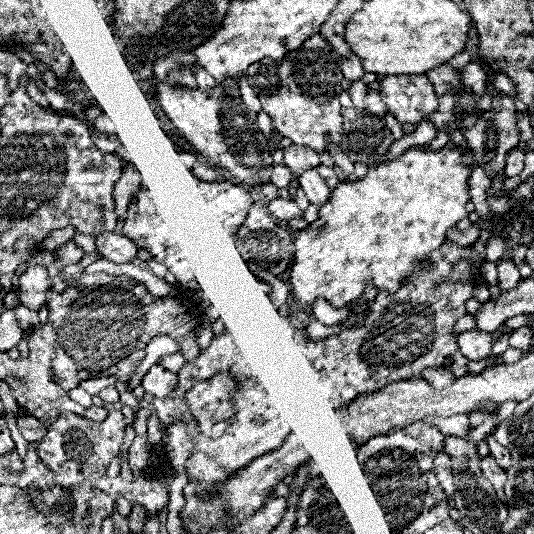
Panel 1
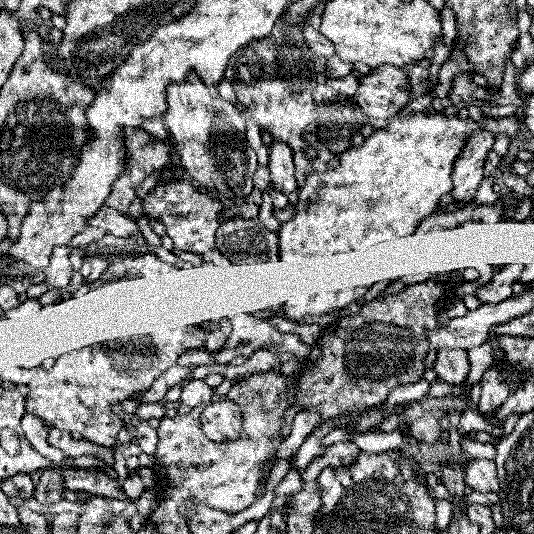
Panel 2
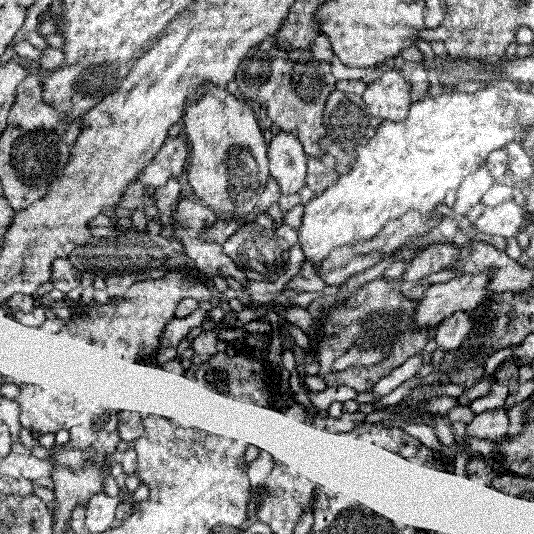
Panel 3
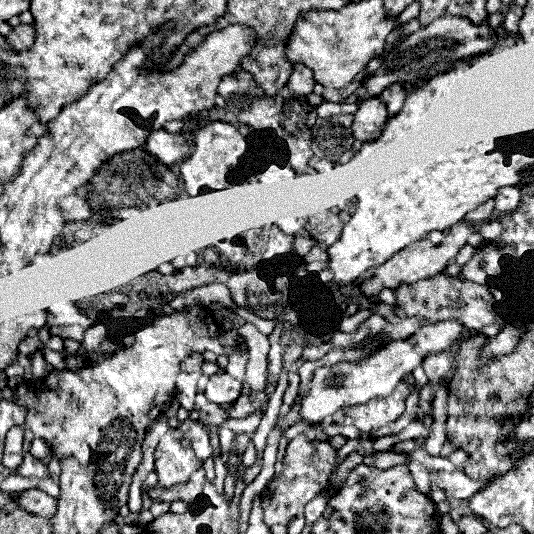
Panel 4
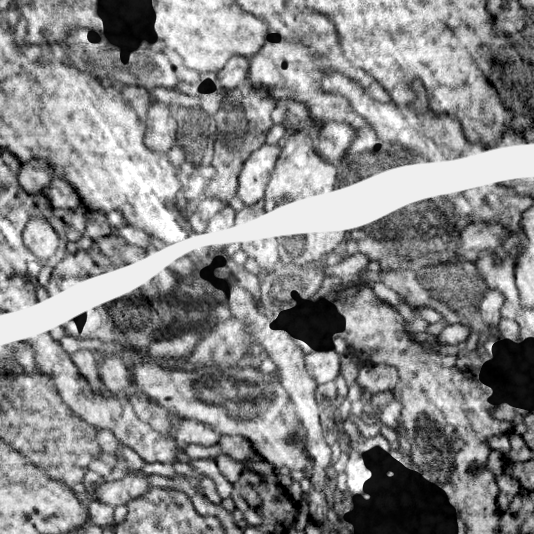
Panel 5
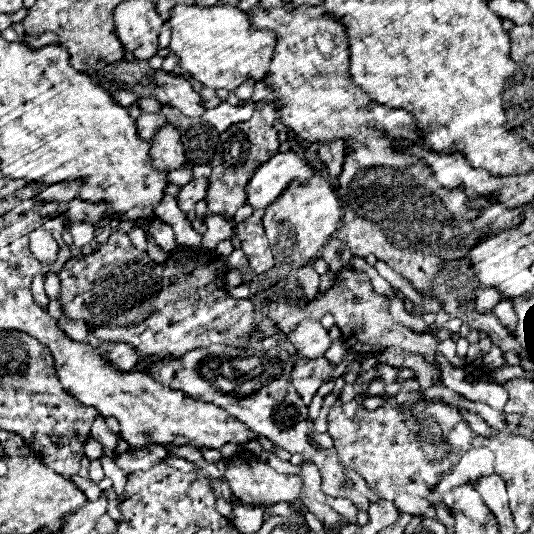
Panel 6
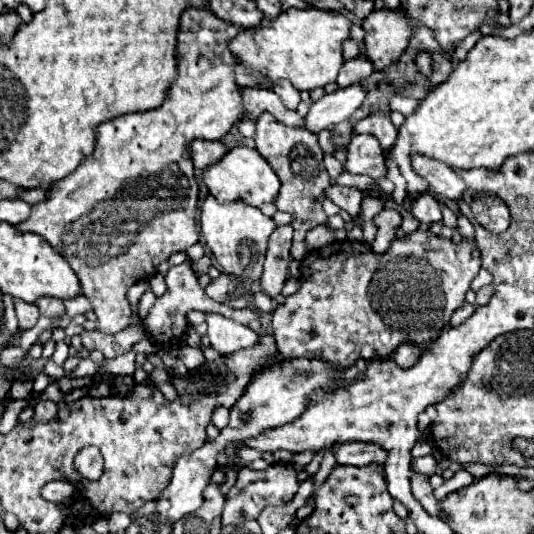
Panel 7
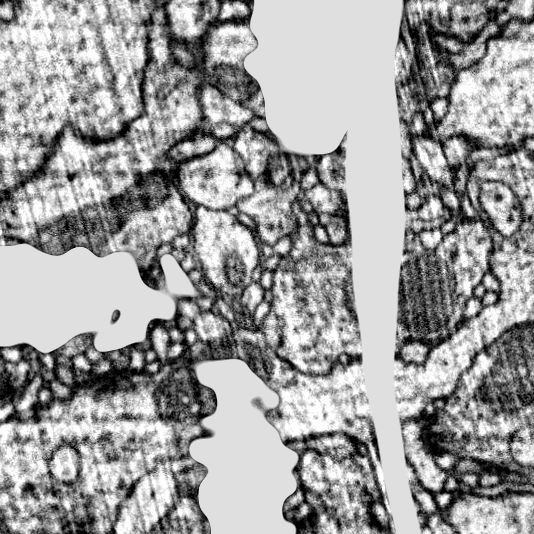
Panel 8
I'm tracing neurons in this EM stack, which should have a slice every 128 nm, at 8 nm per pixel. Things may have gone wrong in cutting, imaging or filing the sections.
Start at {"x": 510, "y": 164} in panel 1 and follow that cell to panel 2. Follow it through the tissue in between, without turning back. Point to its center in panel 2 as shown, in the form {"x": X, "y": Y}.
{"x": 491, "y": 165}

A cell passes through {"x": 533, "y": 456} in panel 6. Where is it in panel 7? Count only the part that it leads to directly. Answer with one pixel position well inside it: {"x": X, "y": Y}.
{"x": 141, "y": 434}

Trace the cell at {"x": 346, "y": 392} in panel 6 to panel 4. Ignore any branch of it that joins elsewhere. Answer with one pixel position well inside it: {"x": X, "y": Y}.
{"x": 174, "y": 465}

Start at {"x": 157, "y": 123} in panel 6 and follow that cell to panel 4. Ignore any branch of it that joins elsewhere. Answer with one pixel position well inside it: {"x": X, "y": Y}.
{"x": 395, "y": 96}

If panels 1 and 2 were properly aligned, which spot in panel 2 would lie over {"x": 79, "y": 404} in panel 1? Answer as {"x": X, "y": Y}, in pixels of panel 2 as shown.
{"x": 103, "y": 417}

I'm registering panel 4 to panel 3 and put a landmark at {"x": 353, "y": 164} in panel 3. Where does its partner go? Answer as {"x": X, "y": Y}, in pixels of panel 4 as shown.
{"x": 350, "y": 206}

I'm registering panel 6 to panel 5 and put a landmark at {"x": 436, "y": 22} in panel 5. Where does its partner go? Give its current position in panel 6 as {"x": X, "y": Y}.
{"x": 446, "y": 49}

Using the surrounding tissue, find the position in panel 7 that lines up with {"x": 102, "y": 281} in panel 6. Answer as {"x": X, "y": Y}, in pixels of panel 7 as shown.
{"x": 431, "y": 281}

